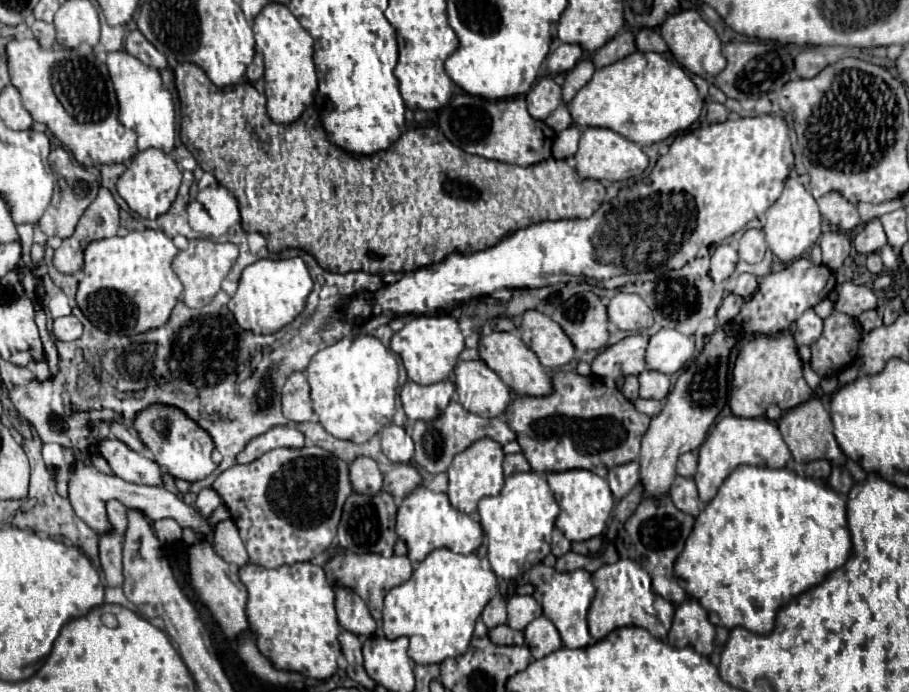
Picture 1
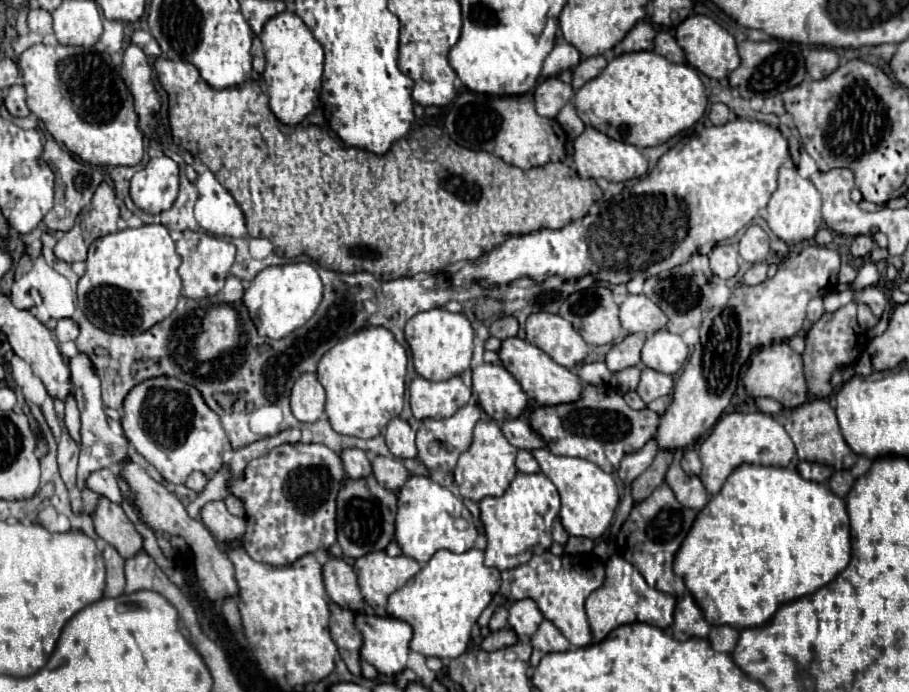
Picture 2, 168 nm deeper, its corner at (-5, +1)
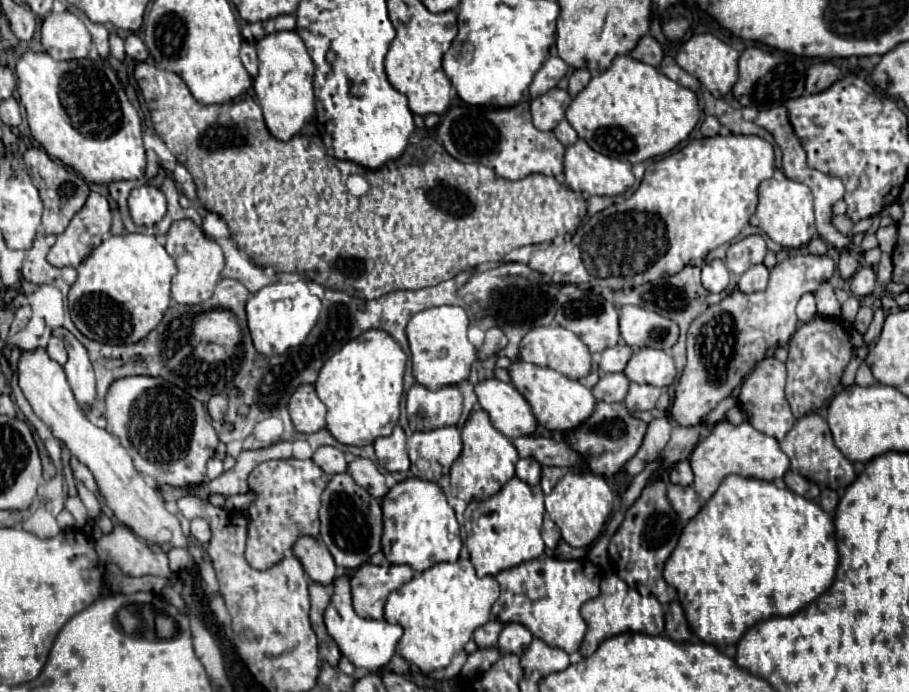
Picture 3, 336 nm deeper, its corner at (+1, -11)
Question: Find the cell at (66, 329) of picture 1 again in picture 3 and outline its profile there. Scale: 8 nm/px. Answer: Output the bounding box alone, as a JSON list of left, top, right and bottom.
[46,337,66,365]

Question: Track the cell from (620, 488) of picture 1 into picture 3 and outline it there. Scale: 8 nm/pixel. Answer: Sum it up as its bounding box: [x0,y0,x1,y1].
[624,419,672,477]

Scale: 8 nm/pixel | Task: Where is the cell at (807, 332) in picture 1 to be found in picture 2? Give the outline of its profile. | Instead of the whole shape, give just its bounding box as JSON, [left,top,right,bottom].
[808,297,824,323]

